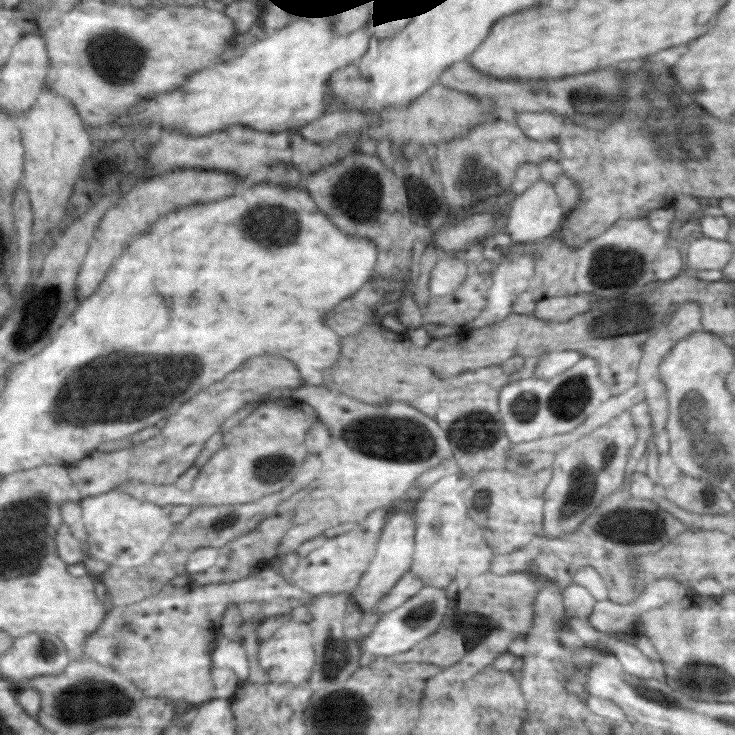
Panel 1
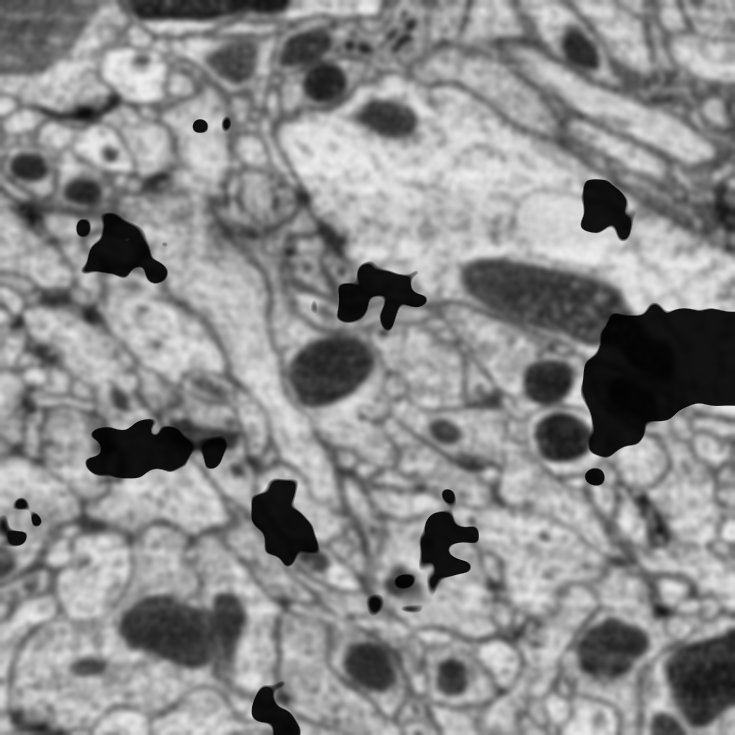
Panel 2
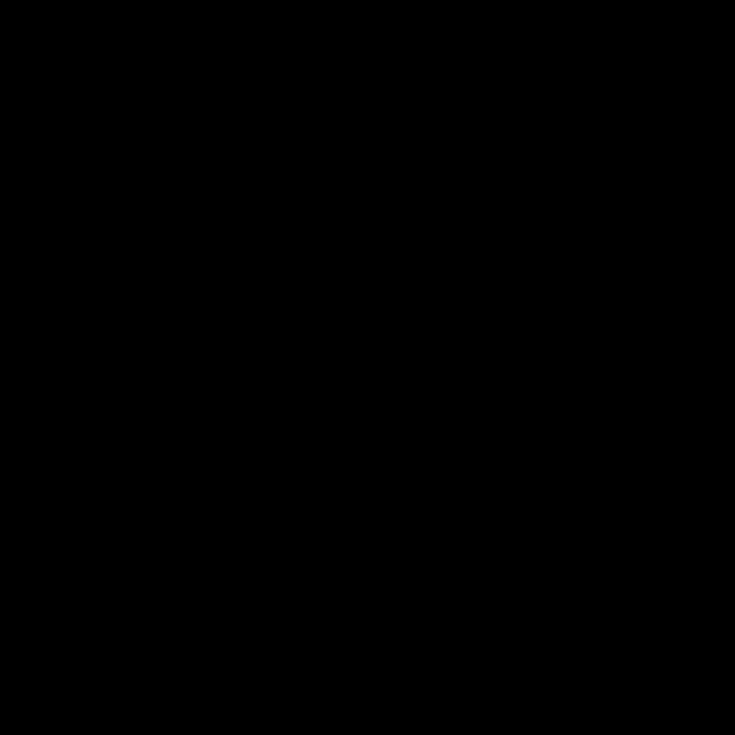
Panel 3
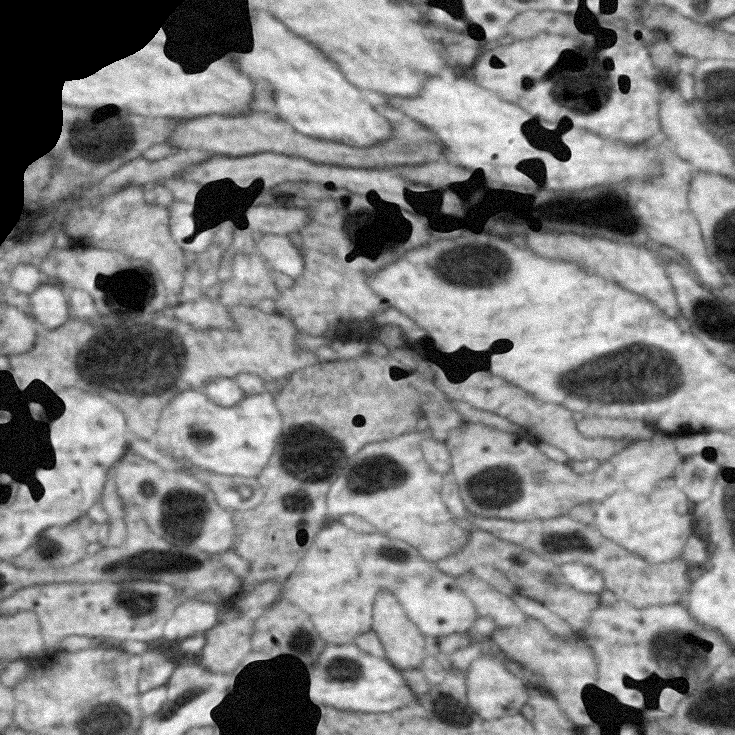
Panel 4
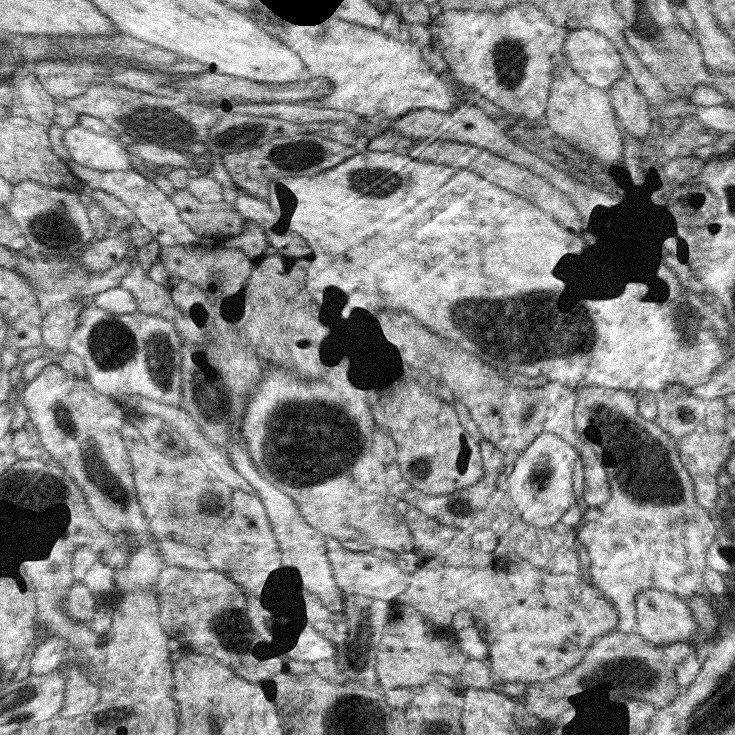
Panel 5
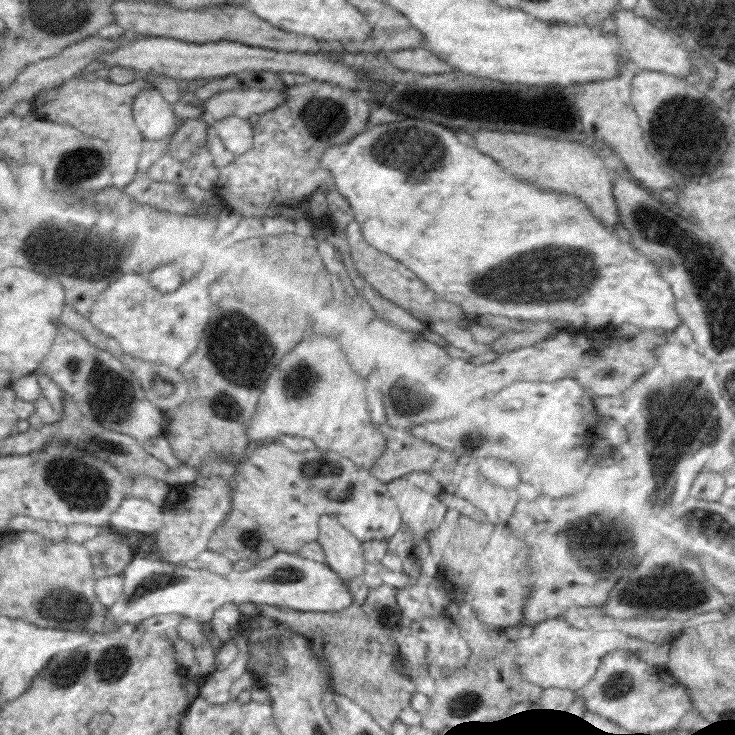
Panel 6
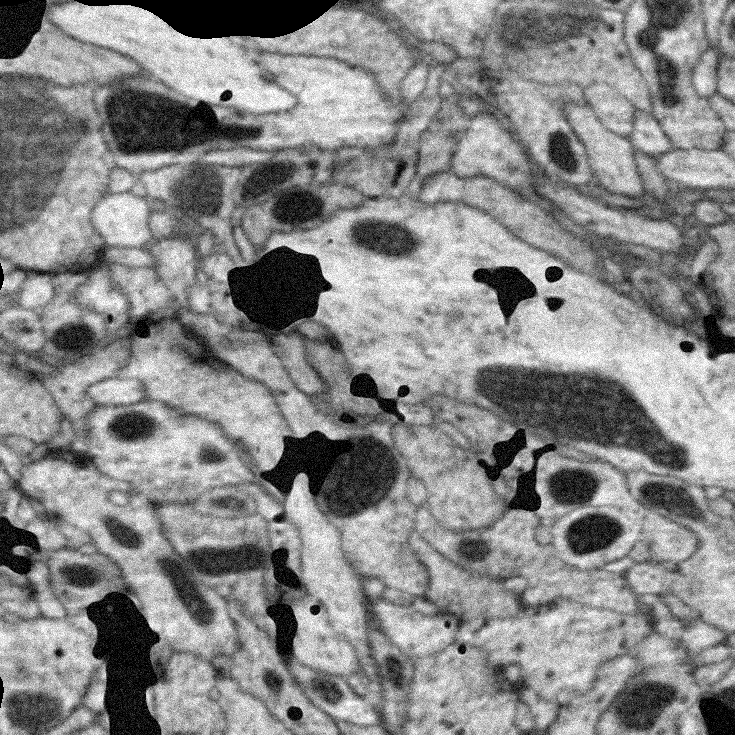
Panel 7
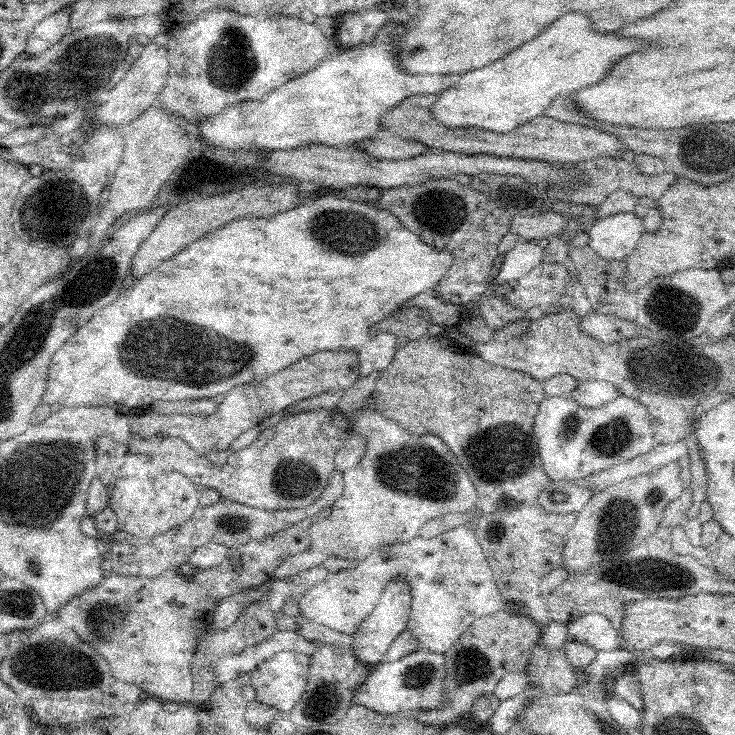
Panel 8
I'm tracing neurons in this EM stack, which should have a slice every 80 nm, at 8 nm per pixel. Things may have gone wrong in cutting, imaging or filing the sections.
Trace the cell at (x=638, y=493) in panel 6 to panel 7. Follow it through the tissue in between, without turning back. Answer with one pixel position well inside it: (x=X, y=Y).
(x=723, y=573)

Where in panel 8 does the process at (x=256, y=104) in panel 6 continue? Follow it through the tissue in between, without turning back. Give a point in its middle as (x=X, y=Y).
(x=543, y=226)

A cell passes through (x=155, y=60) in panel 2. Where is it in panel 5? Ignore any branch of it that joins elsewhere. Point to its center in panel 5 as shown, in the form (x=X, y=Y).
(x=98, y=152)

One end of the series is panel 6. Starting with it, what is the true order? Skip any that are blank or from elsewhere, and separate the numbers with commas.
6, 4, 8, 1, 5, 7, 2

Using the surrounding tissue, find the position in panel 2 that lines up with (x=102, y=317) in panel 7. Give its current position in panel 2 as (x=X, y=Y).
(x=114, y=169)

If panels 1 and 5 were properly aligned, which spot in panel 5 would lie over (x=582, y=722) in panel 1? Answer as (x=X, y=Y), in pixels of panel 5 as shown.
(x=110, y=721)

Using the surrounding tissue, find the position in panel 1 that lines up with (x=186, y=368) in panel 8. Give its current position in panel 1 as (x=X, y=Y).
(x=125, y=403)

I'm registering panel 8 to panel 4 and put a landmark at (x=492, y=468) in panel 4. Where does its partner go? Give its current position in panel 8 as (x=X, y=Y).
(x=296, y=460)

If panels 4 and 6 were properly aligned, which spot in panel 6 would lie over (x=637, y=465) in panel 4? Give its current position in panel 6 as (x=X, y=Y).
(x=535, y=362)

